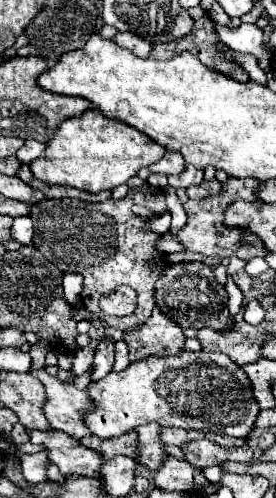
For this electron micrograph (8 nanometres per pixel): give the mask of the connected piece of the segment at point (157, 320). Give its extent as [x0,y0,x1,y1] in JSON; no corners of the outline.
[124,307,186,361]

